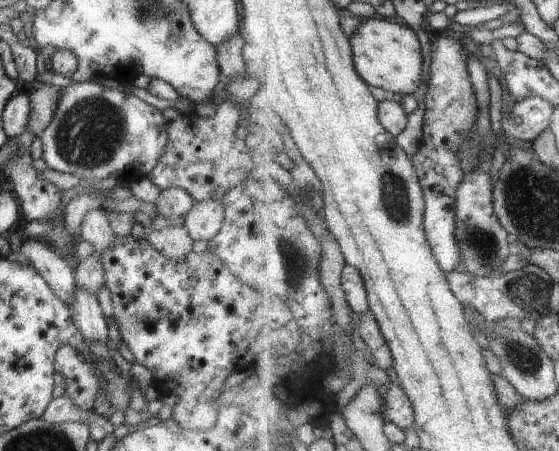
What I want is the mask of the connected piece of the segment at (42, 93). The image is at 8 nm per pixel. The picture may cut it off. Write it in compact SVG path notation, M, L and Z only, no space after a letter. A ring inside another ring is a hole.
M49 84L37 88L28 97L29 100L29 122L27 122L27 132L37 134L47 126L53 117L53 112L57 108L57 100L61 96L61 89Z

